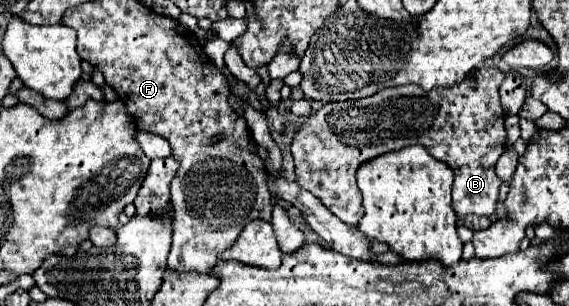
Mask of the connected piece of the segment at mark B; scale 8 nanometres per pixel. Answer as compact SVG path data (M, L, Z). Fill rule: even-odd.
M488 68L488 70L470 72L462 84L450 88L432 88L430 92L426 92L420 86L406 84L406 86L384 88L368 98L330 102L328 104L330 108L326 108L326 112L324 108L314 112L308 118L308 122L296 130L296 136L292 140L292 156L298 176L296 182L304 190L310 190L314 196L318 196L342 222L356 226L362 218L362 194L354 182L358 166L378 154L400 150L410 144L422 144L436 160L446 162L454 170L452 198L458 218L464 218L466 214L492 216L496 210L498 188L502 184L502 180L494 172L494 164L502 154L496 148L502 148L506 142L506 130L504 130L506 112L500 106L500 96L498 96L498 86L502 84L502 80L504 74L498 68Z

